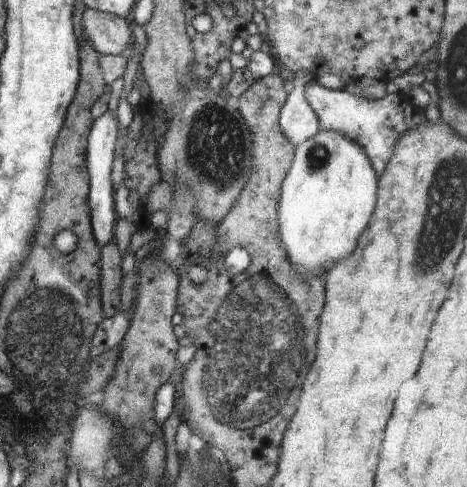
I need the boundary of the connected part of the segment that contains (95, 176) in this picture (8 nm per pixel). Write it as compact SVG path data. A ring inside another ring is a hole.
M106 111L93 121L87 140L87 171L89 174L89 205L91 208L91 225L97 245L102 248L115 241L115 225L118 220L114 210L114 195L110 173L115 159L115 142L118 134L116 111Z

